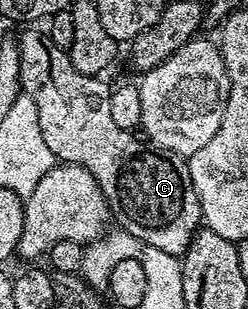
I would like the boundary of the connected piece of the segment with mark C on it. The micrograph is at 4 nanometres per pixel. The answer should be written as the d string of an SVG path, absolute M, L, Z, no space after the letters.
M35 26L28 28L31 28L28 32L17 36L21 58L19 87L22 95L33 98L33 103L37 105L37 122L41 122L41 135L49 145L49 150L53 150L56 161L85 166L85 170L89 170L89 174L97 178L97 186L101 186L107 207L111 209L111 220L119 223L116 225L122 231L128 232L135 240L157 246L157 250L165 250L165 254L182 257L195 233L199 231L203 219L187 160L148 146L132 130L121 130L121 126L117 126L117 122L113 122L113 117L109 114L111 88L106 84L106 79L83 76L81 70L73 66L68 49L58 48L46 31L38 32L35 29L38 27Z

